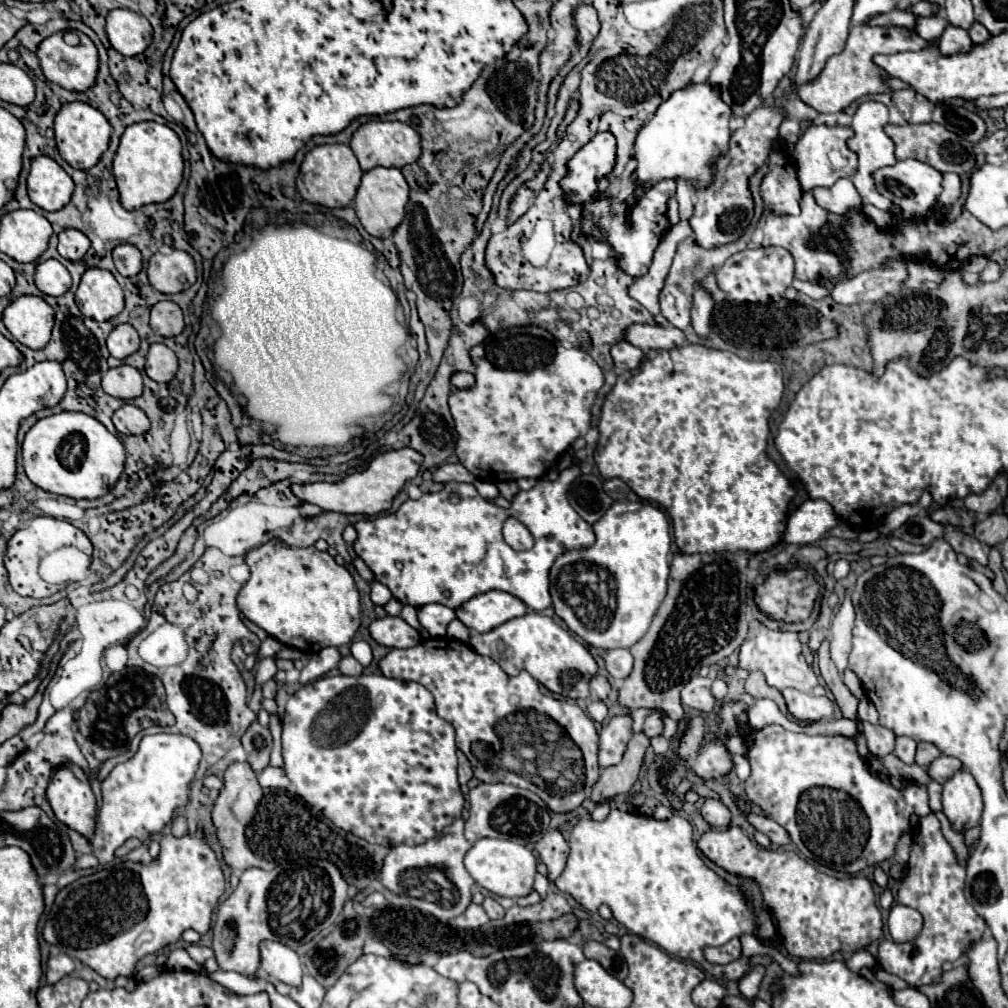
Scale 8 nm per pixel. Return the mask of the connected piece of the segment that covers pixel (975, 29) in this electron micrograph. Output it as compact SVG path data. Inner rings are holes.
M974 21L974 25L970 27L970 37L972 37L972 41L974 43L984 43L984 39L988 39L988 29L982 25L982 23L978 23L978 21Z

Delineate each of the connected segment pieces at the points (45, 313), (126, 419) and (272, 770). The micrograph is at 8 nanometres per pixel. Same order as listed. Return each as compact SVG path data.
M22 295L4 309L4 325L22 345L40 349L50 339L54 309L42 297Z
M126 403L118 411L114 411L112 423L124 435L140 435L150 429L150 421L146 413L132 403Z
M268 765L268 767L260 773L258 783L260 783L262 787L274 787L274 789L286 789L286 787L290 785L284 769L282 769L282 767L272 767L272 765Z

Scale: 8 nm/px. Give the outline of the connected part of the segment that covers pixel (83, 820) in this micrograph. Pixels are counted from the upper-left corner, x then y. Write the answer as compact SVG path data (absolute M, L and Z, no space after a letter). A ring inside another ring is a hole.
M74 763L54 771L46 797L58 821L90 837L96 825L96 799L88 783L88 775Z

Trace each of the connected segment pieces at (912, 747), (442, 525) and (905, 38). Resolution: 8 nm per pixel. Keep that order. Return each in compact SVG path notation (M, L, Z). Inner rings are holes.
M898 737L894 755L904 761L904 763L914 763L914 753L916 753L916 741L912 737Z
M562 475L554 481L538 479L532 489L518 491L510 507L502 509L480 497L470 483L444 483L440 493L424 493L416 501L406 499L392 515L354 523L358 531L354 551L370 567L374 579L386 585L394 599L404 605L442 603L458 609L474 595L500 589L518 597L528 609L542 611L552 605L548 573L556 557L568 549L594 543L592 525L572 509L566 491L568 481ZM452 491L460 493L462 503L448 501ZM508 517L516 517L532 533L532 549L514 551L504 541L502 525ZM444 591L450 591L450 597L444 597Z
M856 25L852 27L844 49L838 55L832 55L822 73L796 87L796 97L800 97L806 105L810 105L812 109L816 109L818 113L838 113L844 111L854 99L870 95L870 93L884 93L890 91L884 83L882 83L882 75L884 71L880 67L876 67L872 63L872 55L876 53L900 53L900 51L916 51L920 47L926 47L928 41L924 41L914 29L906 29L906 27L870 27L870 25Z

